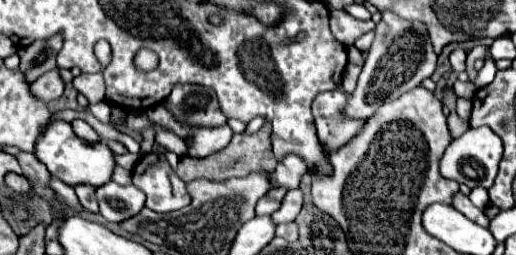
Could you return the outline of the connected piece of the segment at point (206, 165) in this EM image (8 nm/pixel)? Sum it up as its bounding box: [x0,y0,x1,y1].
[177,123,277,181]

